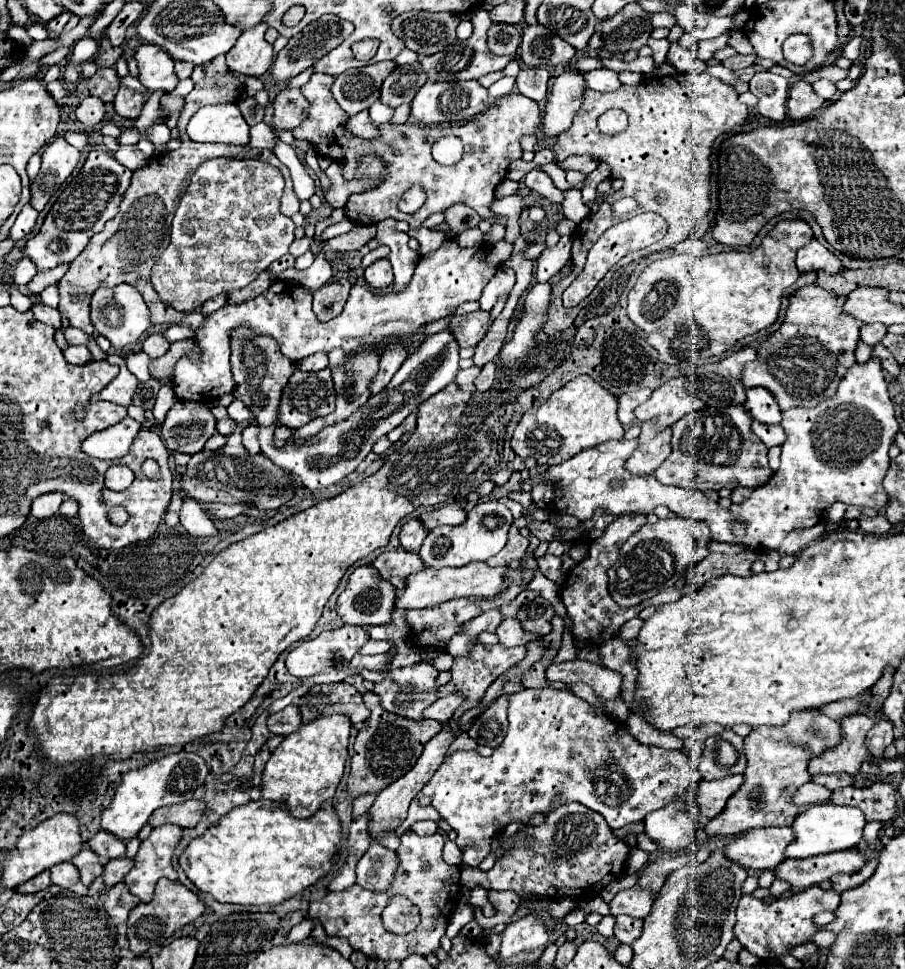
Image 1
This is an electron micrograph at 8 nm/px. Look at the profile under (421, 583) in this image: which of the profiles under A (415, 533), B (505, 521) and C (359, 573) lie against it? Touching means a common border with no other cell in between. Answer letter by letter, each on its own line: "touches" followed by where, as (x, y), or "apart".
A: apart
B: touches (454, 566)
C: touches (394, 599)

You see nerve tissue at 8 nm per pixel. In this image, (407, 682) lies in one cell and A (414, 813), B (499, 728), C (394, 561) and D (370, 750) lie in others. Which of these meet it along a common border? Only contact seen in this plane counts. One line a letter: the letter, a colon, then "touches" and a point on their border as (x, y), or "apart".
A: apart
B: apart
C: apart
D: touches (392, 712)

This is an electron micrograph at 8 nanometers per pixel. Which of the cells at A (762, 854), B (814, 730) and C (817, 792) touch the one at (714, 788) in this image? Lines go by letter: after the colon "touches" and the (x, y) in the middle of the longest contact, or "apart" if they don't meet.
A: apart
B: touches (729, 799)
C: apart

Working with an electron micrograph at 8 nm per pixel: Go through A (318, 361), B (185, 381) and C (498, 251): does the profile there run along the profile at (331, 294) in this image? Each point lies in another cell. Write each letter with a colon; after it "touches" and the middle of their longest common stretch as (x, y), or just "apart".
A: apart
B: touches (333, 317)
C: apart

